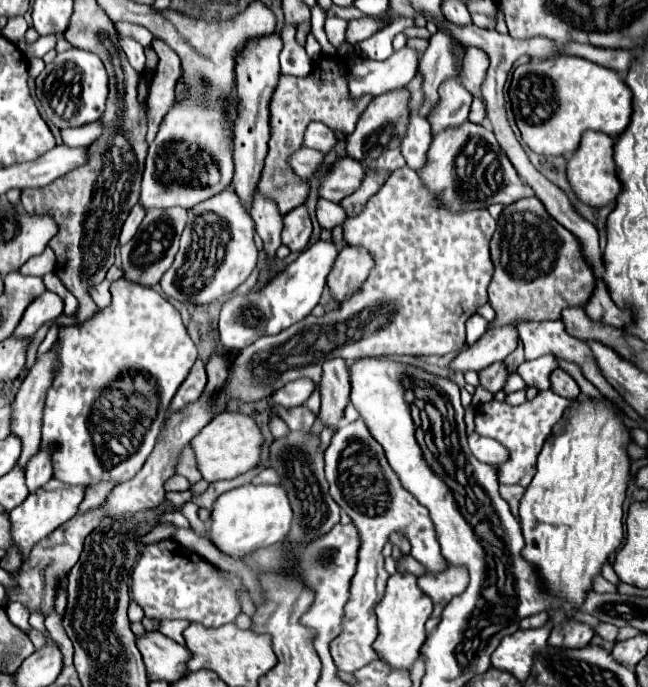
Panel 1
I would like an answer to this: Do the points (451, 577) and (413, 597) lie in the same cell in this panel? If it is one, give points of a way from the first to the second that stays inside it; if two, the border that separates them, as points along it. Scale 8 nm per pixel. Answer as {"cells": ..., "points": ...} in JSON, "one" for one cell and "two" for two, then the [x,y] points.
{"cells":"two","points":[[418,577],[420,588],[430,596],[433,602],[432,615],[425,625],[427,635]]}

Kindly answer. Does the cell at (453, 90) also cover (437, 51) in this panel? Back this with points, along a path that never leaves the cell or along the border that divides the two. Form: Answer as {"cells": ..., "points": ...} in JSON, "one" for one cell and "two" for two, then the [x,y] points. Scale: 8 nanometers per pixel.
{"cells":"two","points":[[428,119],[430,112],[438,105],[440,99],[440,84],[444,82],[444,80],[447,80],[448,78],[459,77]]}

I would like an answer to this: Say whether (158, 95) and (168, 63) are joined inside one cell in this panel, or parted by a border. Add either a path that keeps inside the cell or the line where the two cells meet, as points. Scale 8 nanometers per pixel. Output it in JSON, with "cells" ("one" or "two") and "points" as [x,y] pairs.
{"cells":"one","points":[[168,80]]}

